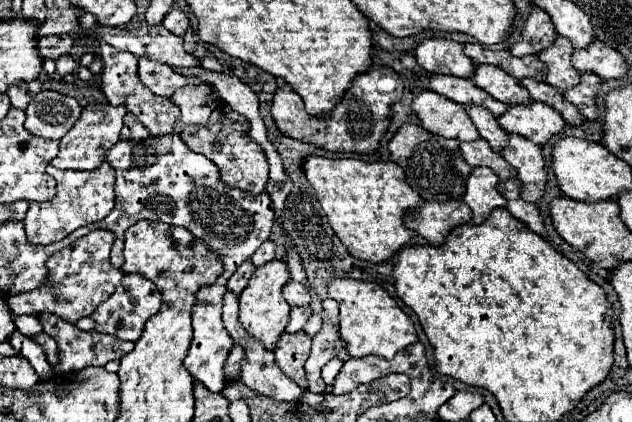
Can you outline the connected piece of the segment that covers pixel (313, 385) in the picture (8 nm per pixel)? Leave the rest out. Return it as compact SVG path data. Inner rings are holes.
M324 299L322 329L312 337L311 351L306 360L308 391L322 393L326 389L320 369L334 357L334 343L339 338L339 305L334 299Z

